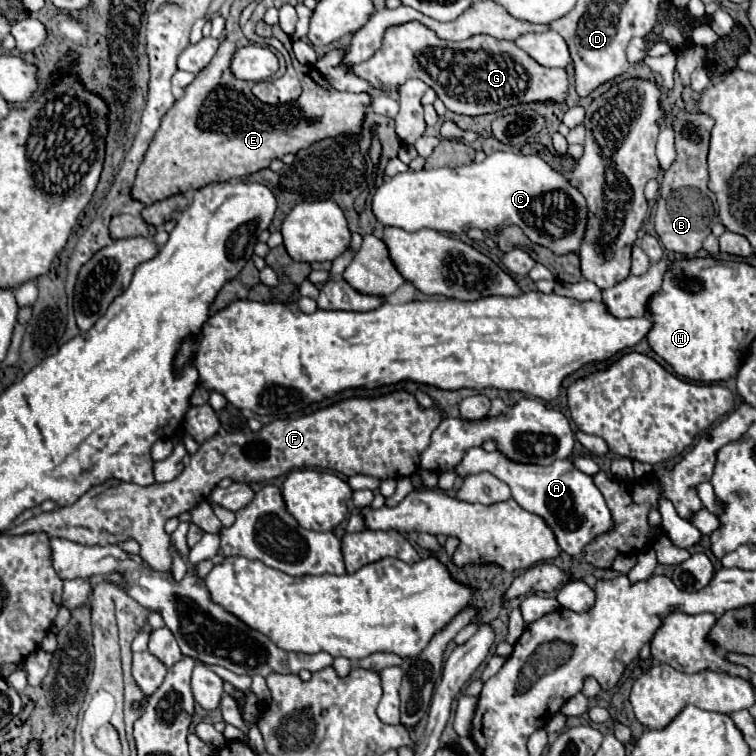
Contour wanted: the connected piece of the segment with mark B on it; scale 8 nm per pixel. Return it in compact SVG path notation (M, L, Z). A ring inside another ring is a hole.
M678 111L672 119L676 139L676 161L664 173L660 183L660 197L656 201L656 233L664 247L686 257L694 257L702 249L702 241L710 235L712 225L718 221L718 203L714 193L708 189L708 167L706 155L710 145L710 131L714 119L702 111Z

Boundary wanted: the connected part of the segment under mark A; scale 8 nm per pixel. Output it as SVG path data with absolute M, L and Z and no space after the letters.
M478 447L478 449L470 449L470 453L466 453L462 463L456 467L456 473L460 477L466 477L470 473L482 473L482 471L488 471L496 475L498 479L502 479L510 487L514 501L522 509L542 517L546 525L552 529L558 545L562 547L566 555L572 555L576 559L584 557L584 547L588 543L592 543L596 537L610 533L614 529L612 513L600 489L594 485L594 479L590 475L574 467L572 459L562 459L548 467L514 465L512 461L506 461L502 453L498 451L486 453L482 447Z

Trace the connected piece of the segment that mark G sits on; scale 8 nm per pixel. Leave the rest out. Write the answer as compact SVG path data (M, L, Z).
M418 21L390 27L382 47L374 57L356 65L354 73L384 91L398 89L408 79L422 79L438 93L438 99L448 111L462 115L484 115L530 101L564 101L568 91L568 75L564 69L542 67L512 41L498 41L486 35L460 43L442 41Z

